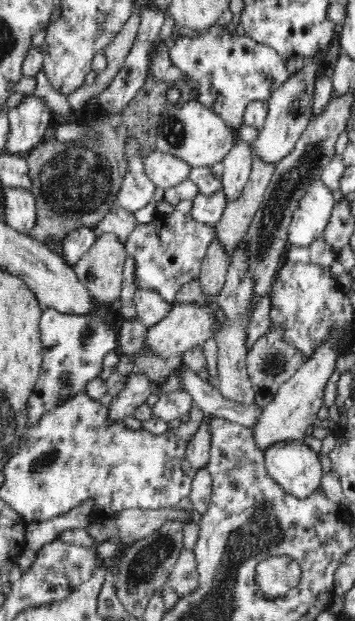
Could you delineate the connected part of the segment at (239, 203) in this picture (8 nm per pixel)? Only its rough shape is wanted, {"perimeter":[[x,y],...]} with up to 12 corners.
{"perimeter":[[250,144],[252,169],[214,227],[228,254],[249,230],[278,161],[266,163]]}

